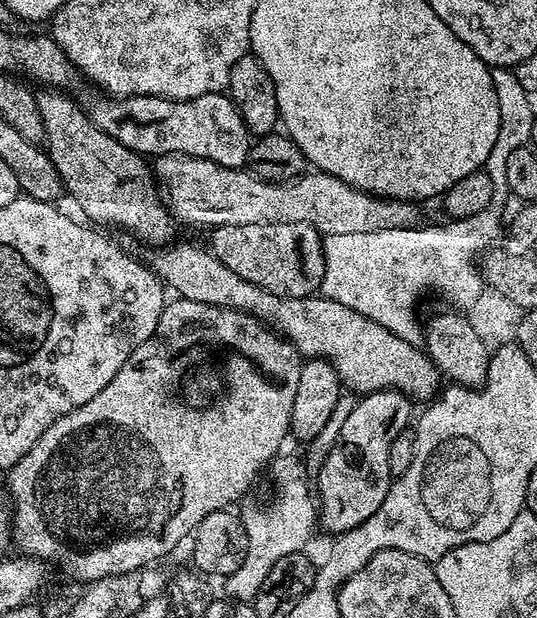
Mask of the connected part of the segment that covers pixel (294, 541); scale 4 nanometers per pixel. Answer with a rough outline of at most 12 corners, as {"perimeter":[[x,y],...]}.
{"perimeter":[[277,454],[280,488],[241,510],[246,557],[225,578],[252,602],[274,563],[303,552],[318,507],[303,460]]}

